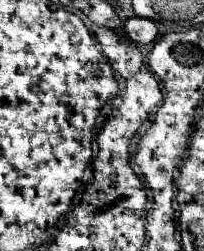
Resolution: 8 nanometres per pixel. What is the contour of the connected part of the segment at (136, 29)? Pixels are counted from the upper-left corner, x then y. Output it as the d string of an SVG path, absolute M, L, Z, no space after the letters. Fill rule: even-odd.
M141 17L129 18L124 24L124 31L127 31L127 37L135 43L151 43L157 37L157 25Z

